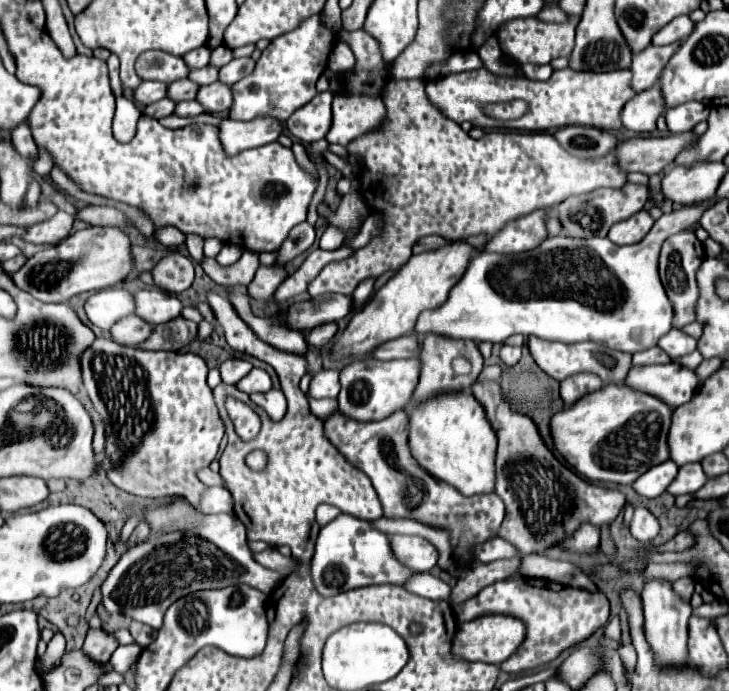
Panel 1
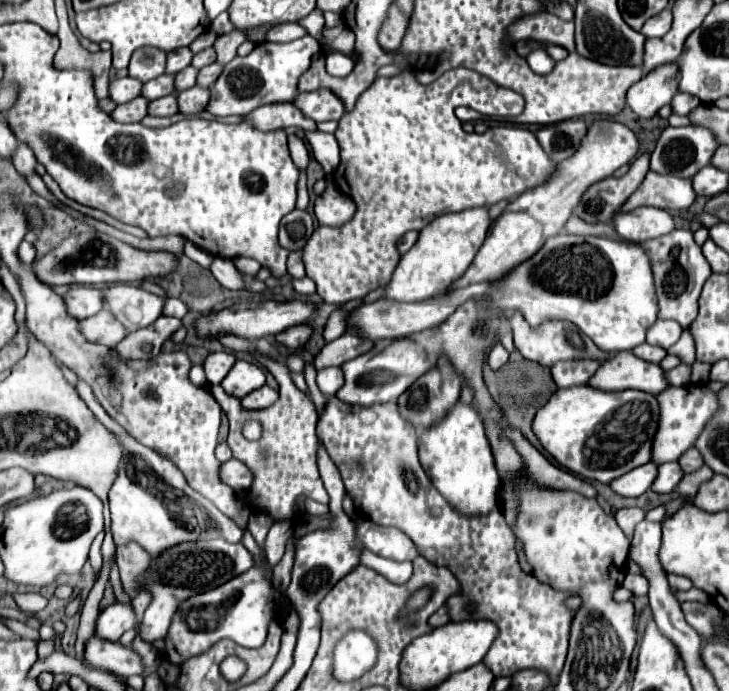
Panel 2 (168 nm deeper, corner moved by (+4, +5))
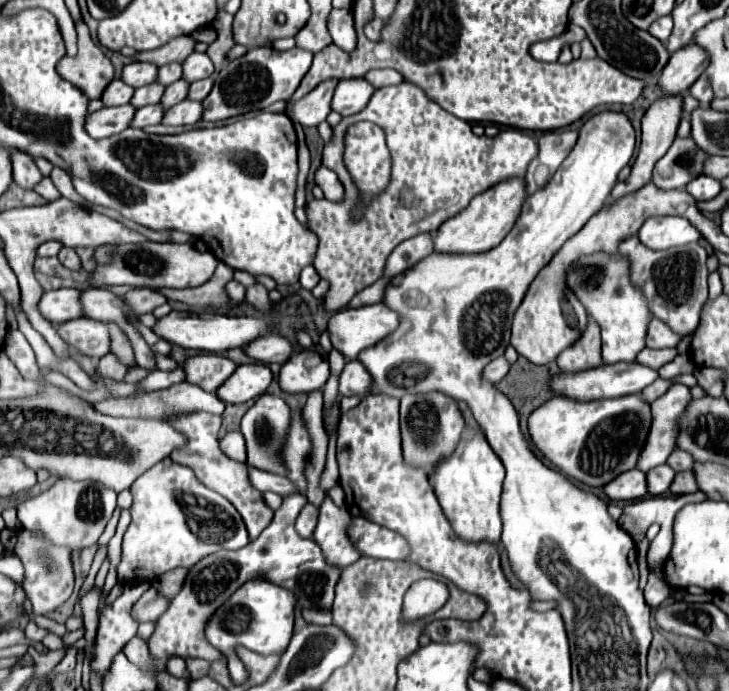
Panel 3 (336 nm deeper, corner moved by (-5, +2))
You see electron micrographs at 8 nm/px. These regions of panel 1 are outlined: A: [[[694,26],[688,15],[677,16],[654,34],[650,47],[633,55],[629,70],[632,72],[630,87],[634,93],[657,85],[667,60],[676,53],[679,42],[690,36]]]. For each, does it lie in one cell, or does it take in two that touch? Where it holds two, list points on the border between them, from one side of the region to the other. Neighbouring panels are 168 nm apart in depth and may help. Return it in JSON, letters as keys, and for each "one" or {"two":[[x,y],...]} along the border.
{"A":{"two":[[678,43],[675,42],[668,46],[651,45]]}}

